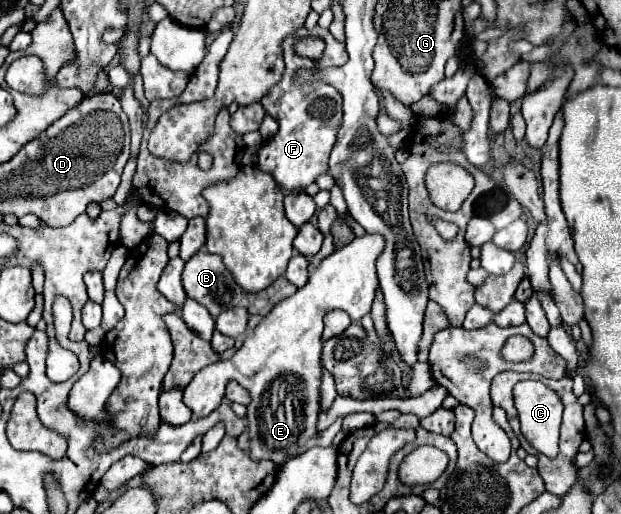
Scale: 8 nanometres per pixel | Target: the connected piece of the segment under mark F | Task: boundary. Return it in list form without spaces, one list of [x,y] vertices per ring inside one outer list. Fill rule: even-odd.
[[[316,26],[312,30],[305,27],[298,29],[293,34],[288,34],[282,42],[283,59],[285,62],[286,72],[284,78],[278,86],[274,86],[262,100],[260,104],[264,106],[264,110],[278,120],[280,130],[274,138],[270,138],[262,148],[260,148],[260,156],[258,156],[258,168],[270,172],[276,182],[286,188],[286,190],[300,190],[306,188],[308,184],[312,184],[316,180],[318,174],[328,172],[328,158],[332,152],[332,146],[336,142],[336,134],[342,122],[342,102],[340,102],[340,94],[336,88],[332,88],[330,84],[324,82],[310,82],[310,84],[294,84],[294,74],[300,68],[308,70],[324,70],[324,68],[340,67],[346,60],[346,46],[344,42],[338,42],[326,28]],[[314,34],[326,40],[326,50],[322,54],[319,61],[311,61],[302,56],[294,54],[294,40]]]

